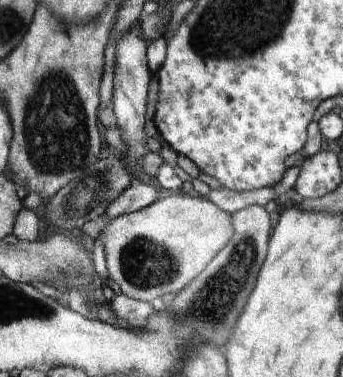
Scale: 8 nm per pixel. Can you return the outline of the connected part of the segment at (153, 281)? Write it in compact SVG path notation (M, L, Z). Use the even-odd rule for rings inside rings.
M173 194L159 199L147 208L110 220L99 236L103 240L104 252L110 277L119 284L122 292L131 298L151 302L169 292L184 291L189 282L195 280L207 268L213 257L235 236L232 215L221 210L216 203L199 194Z

